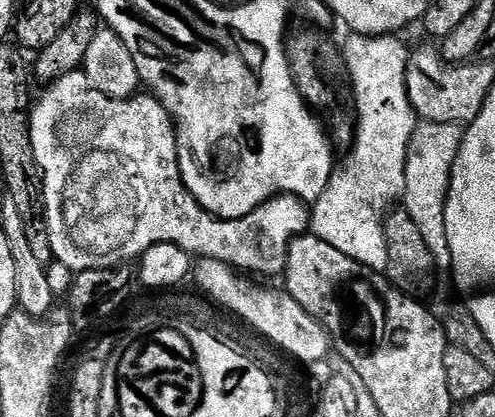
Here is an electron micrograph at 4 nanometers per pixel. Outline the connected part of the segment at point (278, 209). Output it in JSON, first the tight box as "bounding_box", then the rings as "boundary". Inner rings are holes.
{"bounding_box":[31,71,311,273],"boundary":[[[82,71],[67,73],[50,82],[46,89],[47,94],[40,101],[38,98],[31,110],[33,147],[37,147],[37,151],[57,149],[51,147],[51,143],[55,143],[53,125],[61,125],[61,131],[71,131],[75,147],[79,145],[79,151],[75,151],[77,155],[71,163],[71,167],[75,165],[77,173],[73,183],[79,181],[79,187],[73,187],[73,183],[63,185],[63,181],[51,181],[51,195],[59,199],[59,205],[43,207],[47,215],[59,215],[55,229],[47,229],[54,260],[65,263],[65,267],[69,267],[75,273],[86,269],[114,269],[127,263],[123,261],[134,262],[157,243],[173,243],[196,258],[217,259],[236,271],[248,269],[251,273],[284,272],[288,245],[296,237],[304,236],[308,232],[311,223],[308,202],[300,197],[286,195],[271,197],[249,215],[241,219],[223,221],[214,217],[212,213],[206,213],[185,187],[179,166],[179,140],[175,138],[175,122],[156,97],[136,95],[125,101],[106,97],[88,83]],[[63,227],[73,227],[73,231],[65,235]]]}

